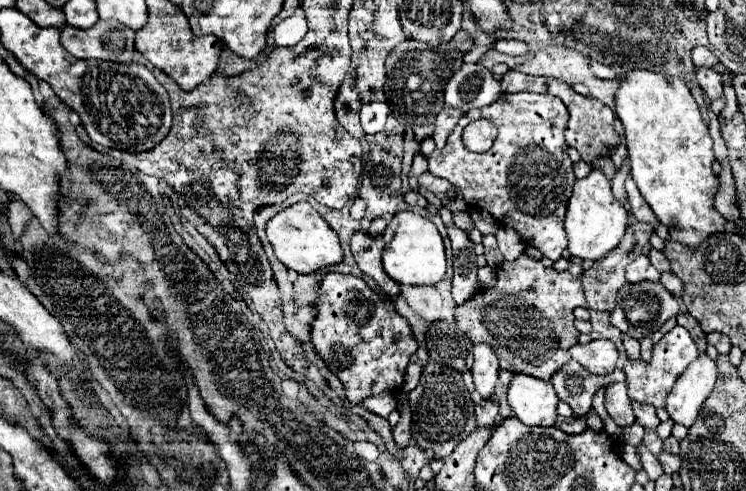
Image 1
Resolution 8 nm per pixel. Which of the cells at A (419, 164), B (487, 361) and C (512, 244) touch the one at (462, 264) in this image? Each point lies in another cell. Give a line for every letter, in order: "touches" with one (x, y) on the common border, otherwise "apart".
A: apart
B: apart
C: apart

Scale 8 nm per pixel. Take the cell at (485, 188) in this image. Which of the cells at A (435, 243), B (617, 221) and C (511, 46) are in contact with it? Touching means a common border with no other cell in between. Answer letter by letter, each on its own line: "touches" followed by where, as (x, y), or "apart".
A: apart
B: touches (565, 213)
C: apart

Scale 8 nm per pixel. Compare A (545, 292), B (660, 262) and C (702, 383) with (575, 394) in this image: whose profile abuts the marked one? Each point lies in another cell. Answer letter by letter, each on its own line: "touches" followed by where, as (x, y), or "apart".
A: touches (559, 369)
B: apart
C: apart

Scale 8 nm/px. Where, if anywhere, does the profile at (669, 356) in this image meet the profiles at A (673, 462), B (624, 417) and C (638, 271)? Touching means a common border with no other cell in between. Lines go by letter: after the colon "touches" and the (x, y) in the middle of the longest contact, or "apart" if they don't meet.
A: apart
B: touches (627, 391)
C: apart

